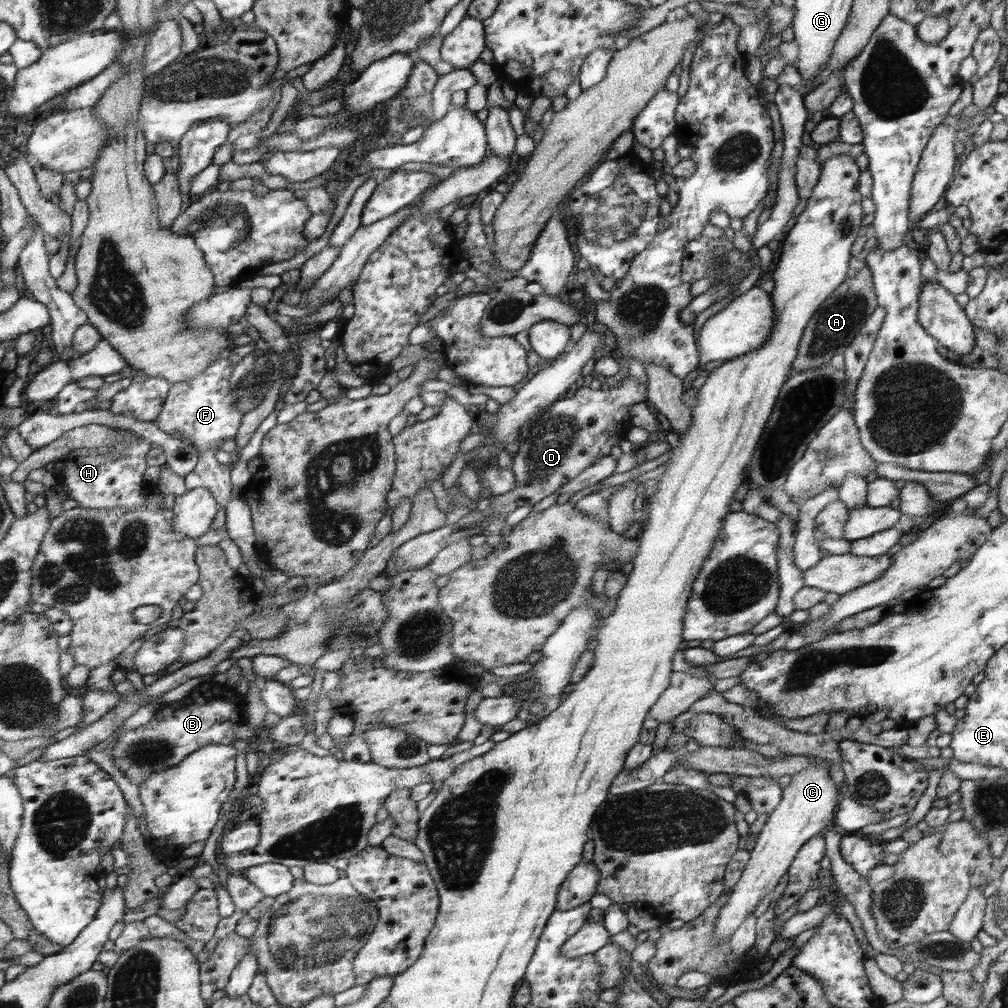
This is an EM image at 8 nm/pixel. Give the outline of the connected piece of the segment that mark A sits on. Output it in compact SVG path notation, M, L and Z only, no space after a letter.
M854 258L845 282L825 301L806 326L799 354L794 358L794 368L818 368L820 364L828 364L832 357L843 354L854 341L864 322L876 310L878 302L874 292L871 271L864 260Z

